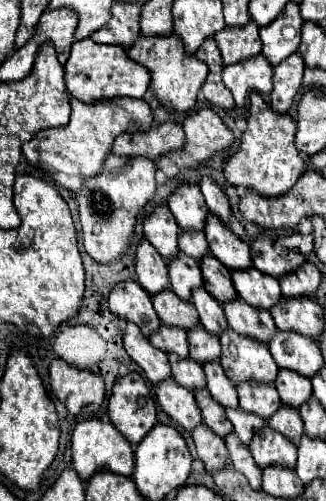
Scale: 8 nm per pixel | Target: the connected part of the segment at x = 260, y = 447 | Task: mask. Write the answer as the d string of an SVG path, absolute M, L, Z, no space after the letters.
M262 426L258 432L254 432L254 438L248 448L260 468L272 464L294 468L296 446L284 434L278 434L270 426Z

